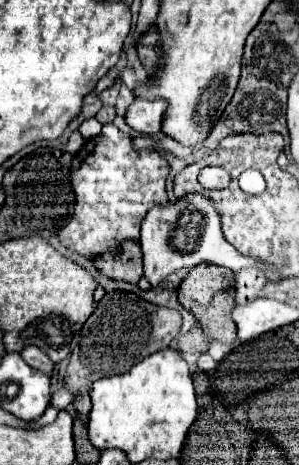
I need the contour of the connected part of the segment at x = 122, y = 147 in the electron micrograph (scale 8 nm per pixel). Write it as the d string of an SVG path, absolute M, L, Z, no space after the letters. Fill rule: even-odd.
M103 124L99 136L87 140L71 164L71 186L75 192L75 214L59 232L61 244L83 254L97 256L119 246L125 238L137 240L139 226L153 204L167 204L165 178L167 160L153 148L133 150L131 136L113 124Z

